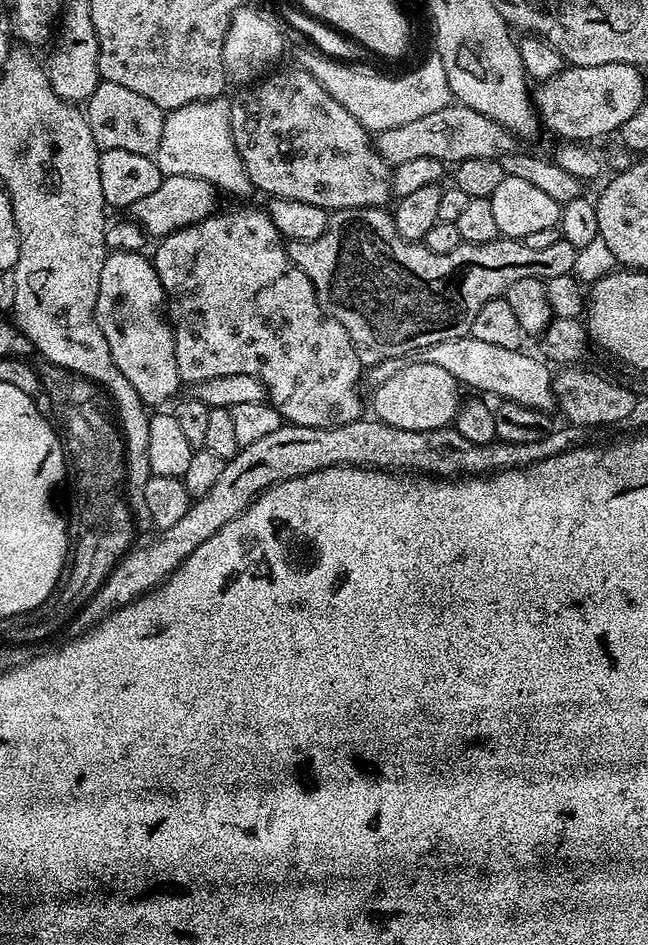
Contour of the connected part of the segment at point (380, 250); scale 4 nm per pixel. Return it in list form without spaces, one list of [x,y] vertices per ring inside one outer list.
[[[387,207],[343,208],[337,212],[332,212],[329,215],[326,230],[322,234],[318,234],[318,238],[314,238],[310,242],[291,241],[287,245],[287,249],[289,258],[303,270],[306,278],[310,278],[310,282],[316,288],[317,293],[326,301],[332,319],[342,322],[342,326],[346,326],[350,338],[356,341],[357,345],[364,347],[365,344],[366,347],[373,348],[376,352],[382,352],[380,354],[383,354],[385,357],[393,358],[404,358],[407,352],[416,354],[419,353],[420,349],[434,346],[435,343],[469,335],[472,331],[474,314],[478,314],[478,310],[482,310],[482,306],[486,302],[503,297],[507,293],[508,288],[514,286],[514,282],[519,282],[522,278],[538,278],[547,282],[550,278],[558,278],[558,274],[572,272],[578,251],[571,242],[563,238],[558,242],[554,242],[554,246],[549,246],[543,250],[533,250],[531,246],[526,246],[523,240],[497,238],[485,244],[465,244],[461,242],[450,254],[434,254],[434,250],[427,248],[423,242],[413,242],[399,235],[396,232],[394,215]]]

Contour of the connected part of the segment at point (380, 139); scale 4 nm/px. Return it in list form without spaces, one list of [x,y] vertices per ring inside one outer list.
[[[459,102],[447,104],[442,110],[434,110],[434,114],[426,114],[426,118],[406,122],[406,126],[387,128],[375,137],[374,143],[380,157],[392,166],[411,162],[414,158],[434,158],[448,166],[461,164],[466,158],[500,160],[518,148],[516,137],[501,124]]]

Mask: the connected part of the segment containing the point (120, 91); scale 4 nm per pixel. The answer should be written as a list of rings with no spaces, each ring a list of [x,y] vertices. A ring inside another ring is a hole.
[[[100,80],[86,101],[86,115],[90,134],[94,134],[97,148],[130,150],[130,154],[155,157],[162,142],[162,126],[166,112],[165,109],[154,106],[150,98],[142,98],[142,94],[129,90],[126,86],[118,86],[118,82]]]

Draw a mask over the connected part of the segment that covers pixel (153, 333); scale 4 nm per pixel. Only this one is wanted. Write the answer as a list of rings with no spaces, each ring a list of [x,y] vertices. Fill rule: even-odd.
[[[109,251],[104,257],[102,278],[98,282],[96,323],[106,338],[106,346],[110,346],[118,370],[138,390],[138,398],[144,404],[155,406],[163,400],[171,401],[182,381],[176,361],[176,338],[166,315],[166,293],[155,263],[144,255],[143,251]]]

